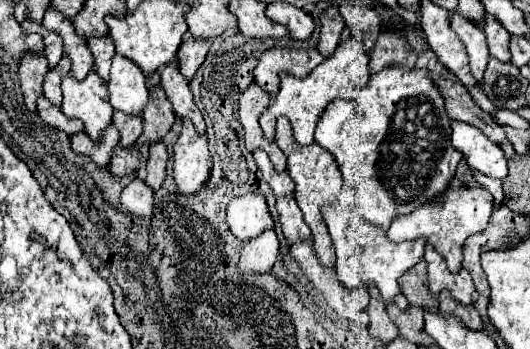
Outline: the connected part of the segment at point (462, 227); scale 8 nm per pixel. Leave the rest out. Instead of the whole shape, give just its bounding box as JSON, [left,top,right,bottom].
[386,159,494,273]

